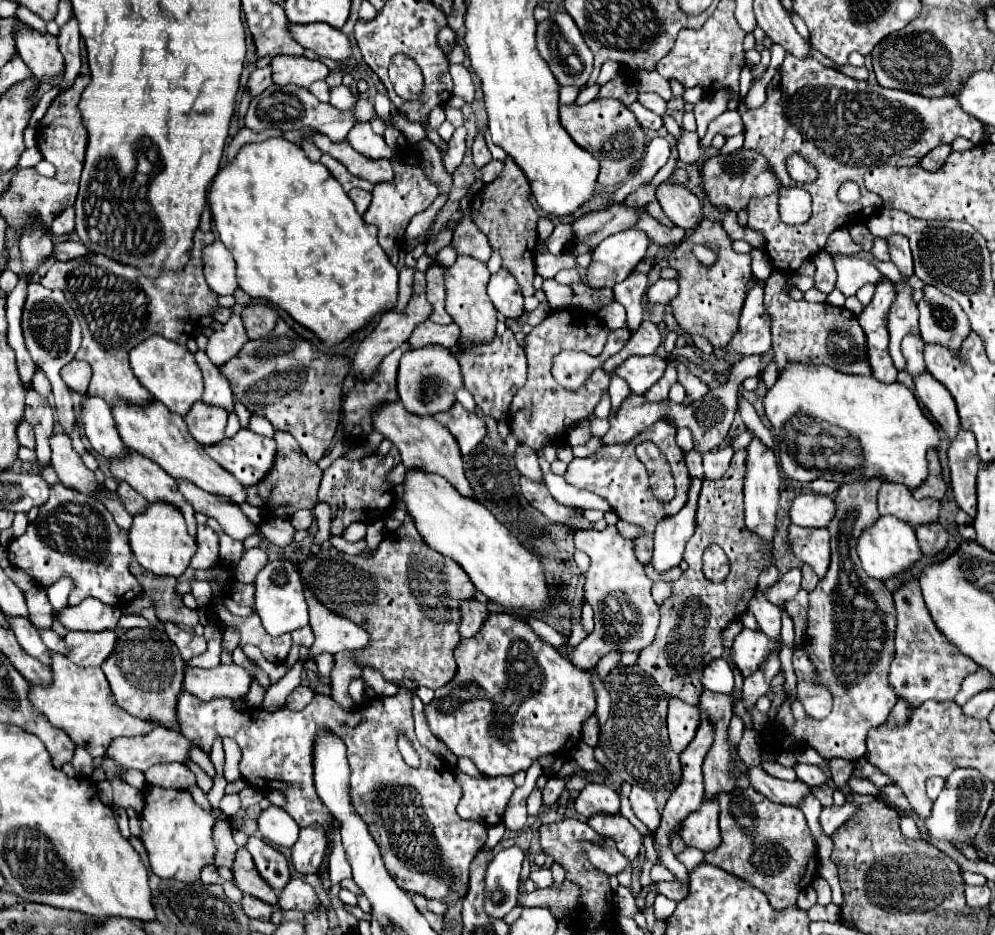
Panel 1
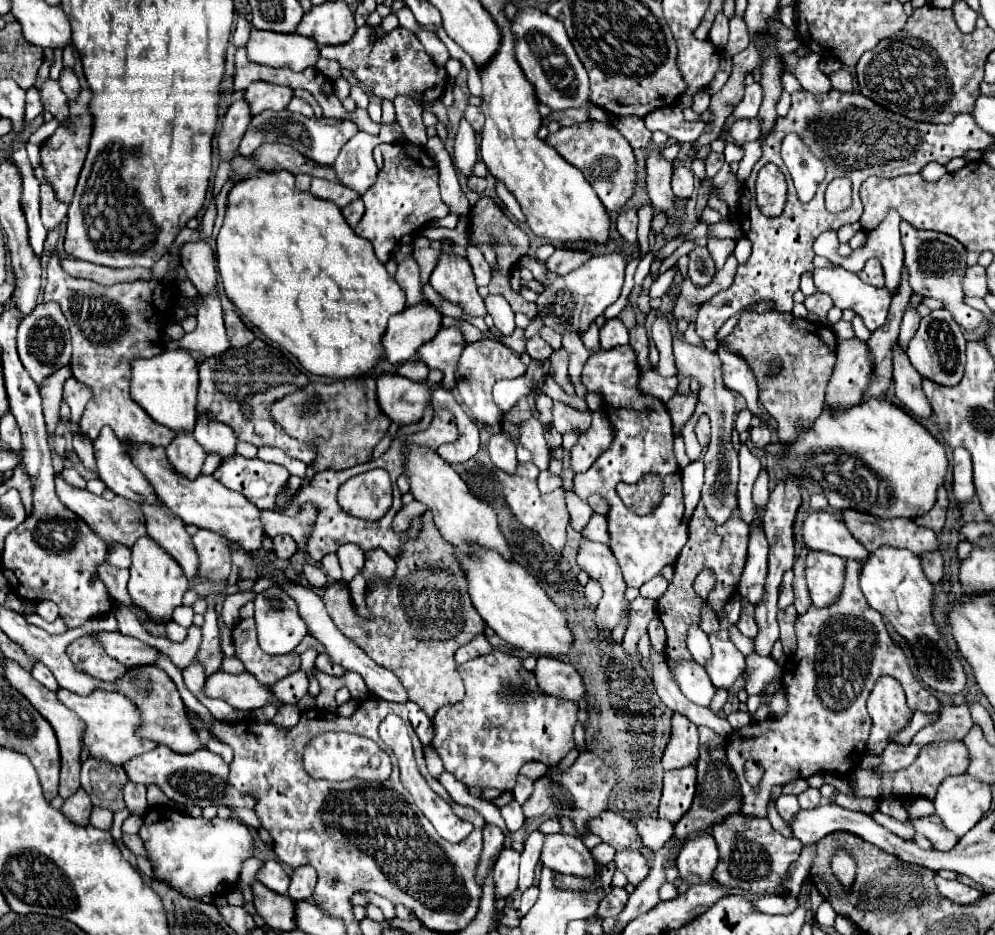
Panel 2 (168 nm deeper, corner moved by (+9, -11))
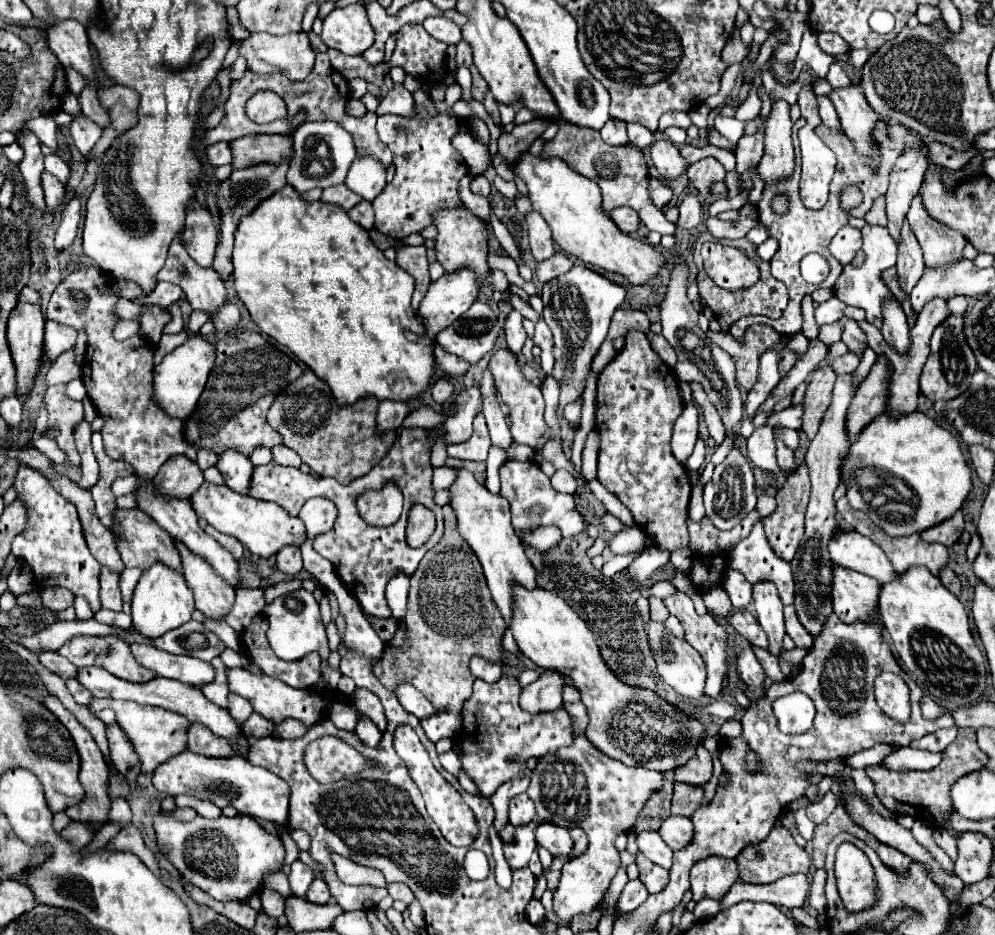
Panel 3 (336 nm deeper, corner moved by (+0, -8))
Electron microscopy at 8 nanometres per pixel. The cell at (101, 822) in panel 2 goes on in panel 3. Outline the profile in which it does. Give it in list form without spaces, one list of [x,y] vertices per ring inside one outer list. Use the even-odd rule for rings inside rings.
[[[115,798],[111,802],[111,810],[109,810],[109,822],[117,822],[123,828],[131,824],[131,808],[127,804],[125,798]]]

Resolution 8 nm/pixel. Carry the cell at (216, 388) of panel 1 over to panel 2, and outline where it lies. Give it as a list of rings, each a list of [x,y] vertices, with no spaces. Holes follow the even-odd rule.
[[[198,419],[194,429],[194,439],[198,439],[200,447],[206,451],[206,455],[216,453],[220,461],[230,459],[230,455],[236,455],[236,437],[230,427],[218,421]]]

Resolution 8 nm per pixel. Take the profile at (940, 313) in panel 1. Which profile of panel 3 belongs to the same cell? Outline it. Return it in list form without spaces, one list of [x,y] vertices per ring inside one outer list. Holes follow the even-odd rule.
[[[949,314],[933,332],[931,336],[931,354],[923,366],[921,374],[921,392],[929,400],[951,400],[959,394],[963,394],[969,384],[971,376],[977,370],[977,360],[973,350],[967,344],[965,332],[963,332],[963,316],[961,314]]]

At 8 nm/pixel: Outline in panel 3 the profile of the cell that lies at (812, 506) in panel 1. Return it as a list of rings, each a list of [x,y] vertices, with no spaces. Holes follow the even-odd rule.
[[[839,530],[829,540],[829,554],[835,564],[865,572],[879,584],[895,578],[895,570],[891,568],[885,552],[871,538],[859,536],[855,530]]]

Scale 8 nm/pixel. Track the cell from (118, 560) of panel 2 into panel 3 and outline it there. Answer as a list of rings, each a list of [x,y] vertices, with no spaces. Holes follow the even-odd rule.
[[[125,568],[121,572],[121,594],[123,594],[123,612],[131,614],[131,600],[133,600],[133,590],[137,586],[137,580],[141,578],[141,568]]]

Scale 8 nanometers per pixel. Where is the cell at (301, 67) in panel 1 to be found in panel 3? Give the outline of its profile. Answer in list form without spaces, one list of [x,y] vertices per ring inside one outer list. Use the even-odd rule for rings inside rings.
[[[259,90],[257,94],[253,94],[247,100],[247,116],[253,122],[273,122],[277,118],[285,118],[287,116],[287,104],[283,102],[283,98],[275,92],[269,90]]]

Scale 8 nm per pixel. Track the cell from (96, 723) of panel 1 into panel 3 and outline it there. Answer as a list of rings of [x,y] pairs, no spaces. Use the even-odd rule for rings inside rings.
[[[91,698],[87,708],[93,716],[97,716],[105,708],[111,708],[115,712],[117,724],[129,738],[135,754],[139,756],[141,772],[145,772],[145,774],[151,774],[153,768],[157,768],[163,760],[185,750],[185,730],[187,730],[189,720],[171,710],[163,710],[159,706],[143,706],[143,704],[135,704],[131,700],[113,700],[113,698],[107,698],[107,700]]]

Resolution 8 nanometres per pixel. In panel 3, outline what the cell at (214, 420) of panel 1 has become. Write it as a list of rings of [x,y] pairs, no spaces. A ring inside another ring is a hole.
[[[171,456],[157,472],[155,482],[163,492],[171,492],[171,496],[189,498],[203,484],[203,470],[187,456]]]

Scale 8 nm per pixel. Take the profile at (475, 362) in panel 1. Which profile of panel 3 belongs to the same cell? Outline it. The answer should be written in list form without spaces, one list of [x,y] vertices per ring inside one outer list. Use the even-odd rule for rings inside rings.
[[[497,348],[487,364],[487,370],[493,374],[495,380],[495,388],[499,390],[503,403],[509,406],[509,418],[511,420],[511,434],[513,440],[519,444],[529,444],[531,448],[539,450],[545,440],[549,438],[549,428],[545,424],[544,410],[545,401],[539,386],[535,386],[533,382],[529,382],[523,374],[521,368],[521,360],[509,352],[507,348]]]

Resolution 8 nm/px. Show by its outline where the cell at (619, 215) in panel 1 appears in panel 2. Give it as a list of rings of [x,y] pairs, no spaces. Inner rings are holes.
[[[556,249],[552,253],[552,257],[546,261],[546,267],[550,273],[556,275],[566,275],[570,271],[574,271],[576,267],[580,267],[582,263],[588,261],[588,253],[584,251],[568,251],[568,249]]]

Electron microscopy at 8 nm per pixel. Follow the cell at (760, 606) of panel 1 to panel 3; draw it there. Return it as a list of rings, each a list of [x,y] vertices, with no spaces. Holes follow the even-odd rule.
[[[733,610],[733,614],[729,616],[729,622],[733,624],[733,628],[743,634],[753,646],[759,648],[767,648],[767,634],[763,632],[761,624],[757,622],[757,618],[749,612],[749,610]]]

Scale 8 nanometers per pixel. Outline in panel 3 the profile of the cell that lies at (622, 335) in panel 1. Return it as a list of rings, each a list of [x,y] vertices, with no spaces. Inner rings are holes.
[[[629,332],[623,350],[601,370],[597,382],[597,430],[601,432],[597,480],[613,492],[633,514],[637,526],[651,538],[659,550],[675,552],[689,548],[687,508],[691,496],[691,480],[685,466],[671,452],[673,424],[683,410],[683,400],[677,392],[677,376],[651,350],[643,332]]]

